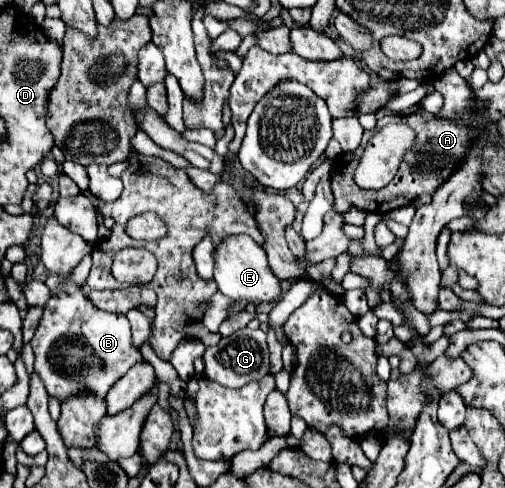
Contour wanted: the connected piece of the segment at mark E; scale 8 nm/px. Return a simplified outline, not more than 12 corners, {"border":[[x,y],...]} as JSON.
{"border":[[248,235],[216,249],[218,291],[252,305],[276,303],[280,279]]}

